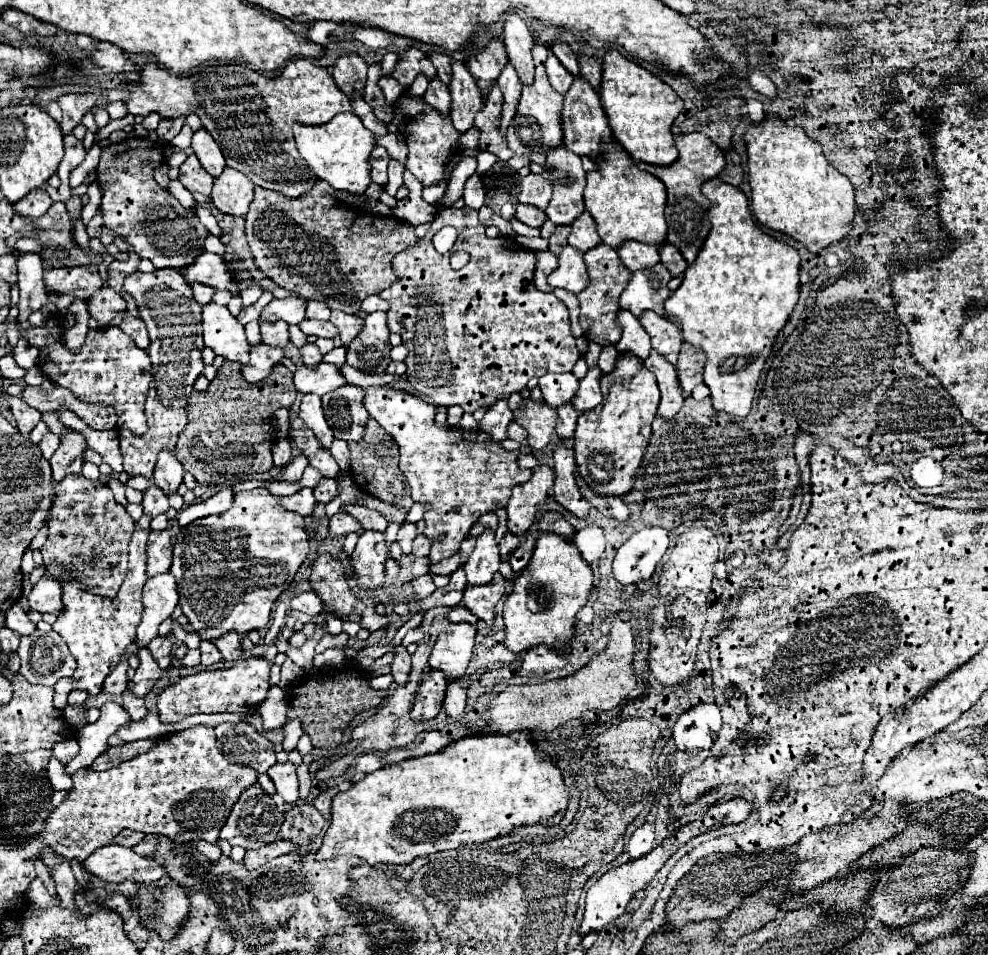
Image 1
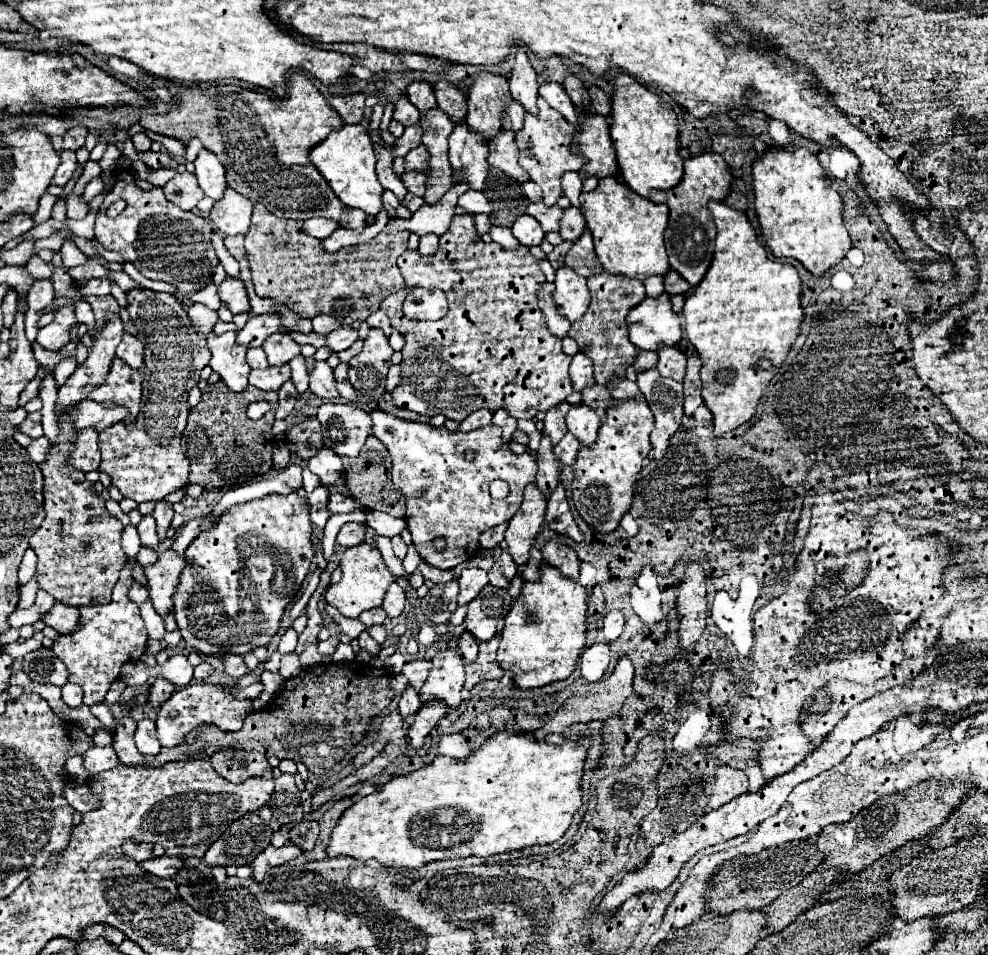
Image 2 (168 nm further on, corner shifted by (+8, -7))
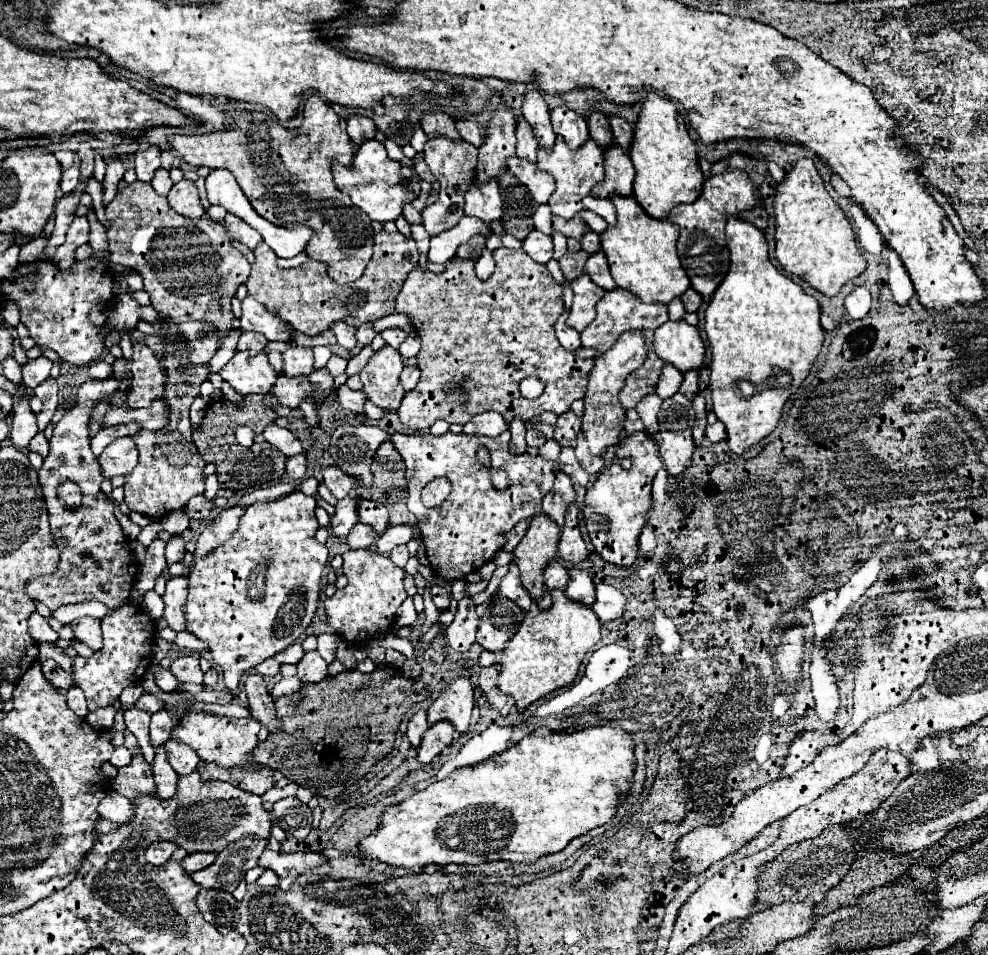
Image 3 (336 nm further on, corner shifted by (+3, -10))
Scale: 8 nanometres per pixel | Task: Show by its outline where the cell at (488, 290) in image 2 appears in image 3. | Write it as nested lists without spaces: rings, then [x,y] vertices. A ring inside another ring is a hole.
[[[495,249],[493,259],[495,273],[487,281],[475,275],[475,259],[459,259],[457,255],[445,263],[443,273],[431,273],[417,265],[407,275],[395,301],[395,313],[407,315],[421,339],[421,351],[417,355],[421,379],[417,387],[403,397],[397,415],[411,431],[427,431],[437,419],[465,425],[473,415],[485,411],[499,411],[507,423],[513,417],[521,417],[527,423],[543,411],[555,415],[569,411],[571,403],[583,399],[587,391],[587,373],[593,367],[593,359],[579,359],[563,349],[553,329],[565,309],[561,285],[555,283],[543,263],[533,261],[523,249]],[[529,375],[537,375],[541,383],[545,383],[543,395],[537,399],[525,399],[519,393],[519,381]]]

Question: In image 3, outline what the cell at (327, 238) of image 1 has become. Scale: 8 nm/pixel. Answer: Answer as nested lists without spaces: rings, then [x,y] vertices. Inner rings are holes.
[[[411,237],[405,241],[403,251],[387,243],[375,243],[373,257],[367,263],[365,275],[353,283],[347,283],[347,287],[337,287],[337,283],[329,279],[325,263],[305,261],[301,267],[281,269],[273,261],[273,251],[267,247],[265,241],[261,241],[255,247],[255,263],[245,285],[249,289],[249,295],[263,303],[269,313],[277,315],[305,335],[317,335],[329,329],[335,321],[345,321],[353,327],[359,327],[363,323],[373,323],[381,317],[391,315],[393,301],[401,291],[407,273],[417,265],[417,259],[417,245]]]

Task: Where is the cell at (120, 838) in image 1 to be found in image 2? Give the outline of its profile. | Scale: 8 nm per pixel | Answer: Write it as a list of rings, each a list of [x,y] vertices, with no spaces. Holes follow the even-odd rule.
[[[132,840],[124,844],[124,852],[128,852],[128,856],[132,856],[132,858],[138,860],[138,862],[150,860],[150,858],[152,858],[152,850],[154,850],[152,844],[136,844],[136,842],[132,842]]]

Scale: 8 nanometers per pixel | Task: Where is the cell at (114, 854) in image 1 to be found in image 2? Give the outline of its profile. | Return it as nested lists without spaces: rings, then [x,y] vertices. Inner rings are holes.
[[[162,856],[162,858],[152,858],[146,862],[140,862],[140,866],[160,878],[172,878],[182,866],[184,866],[184,858],[180,856]]]

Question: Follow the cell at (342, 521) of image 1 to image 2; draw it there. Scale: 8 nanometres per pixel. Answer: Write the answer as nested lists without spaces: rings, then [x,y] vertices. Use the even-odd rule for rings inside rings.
[[[350,522],[350,524],[344,524],[344,526],[342,526],[342,530],[338,532],[336,542],[338,542],[340,546],[348,548],[348,546],[358,546],[358,544],[362,544],[364,538],[366,538],[366,526],[364,526],[364,524],[352,524],[352,522]]]

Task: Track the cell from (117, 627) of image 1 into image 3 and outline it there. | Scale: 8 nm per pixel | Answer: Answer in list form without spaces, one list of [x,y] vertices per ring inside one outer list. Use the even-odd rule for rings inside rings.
[[[125,603],[101,619],[103,647],[91,657],[73,657],[73,679],[75,685],[85,693],[89,711],[111,705],[125,687],[141,683],[145,671],[151,665],[151,645],[155,635],[153,617],[135,603]]]

